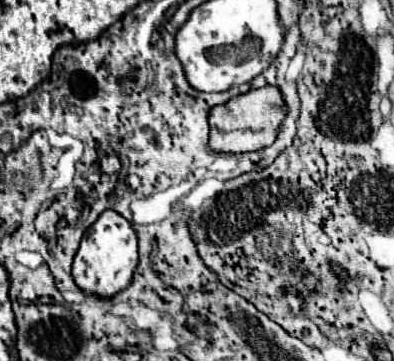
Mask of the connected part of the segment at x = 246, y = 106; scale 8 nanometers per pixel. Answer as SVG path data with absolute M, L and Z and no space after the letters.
M266 85L260 89L250 89L248 93L236 95L230 101L216 105L208 113L210 137L208 149L212 153L246 153L268 147L276 139L276 131L286 115L286 105L278 87Z

